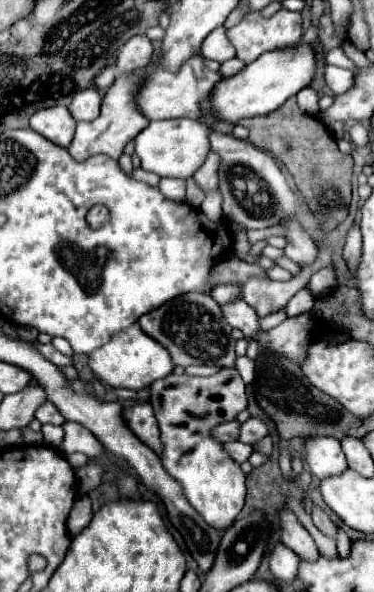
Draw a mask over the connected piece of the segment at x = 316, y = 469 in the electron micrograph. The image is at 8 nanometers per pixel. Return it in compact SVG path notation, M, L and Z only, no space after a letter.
M308 437L304 445L304 461L318 479L342 475L348 469L348 461L340 449L340 441L334 437Z

